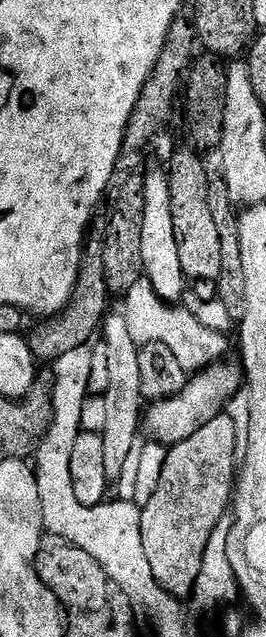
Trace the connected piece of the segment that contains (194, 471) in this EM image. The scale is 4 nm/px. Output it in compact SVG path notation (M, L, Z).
M222 413L210 423L203 425L188 440L179 442L168 450L162 468L160 482L148 504L141 507L140 523L142 524L142 546L145 558L154 573L154 578L171 595L184 600L201 579L201 568L207 557L208 545L213 541L213 532L227 513L234 492L236 463L238 460L238 434L236 424L230 414Z

